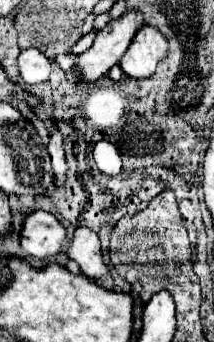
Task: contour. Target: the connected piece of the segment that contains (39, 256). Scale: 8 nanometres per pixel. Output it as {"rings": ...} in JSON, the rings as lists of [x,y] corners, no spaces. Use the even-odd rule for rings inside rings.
{"rings":[[[36,210],[24,218],[20,244],[36,264],[50,264],[66,248],[66,230],[54,214]]]}

